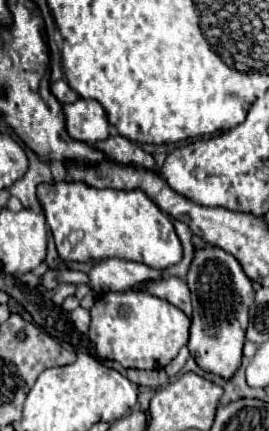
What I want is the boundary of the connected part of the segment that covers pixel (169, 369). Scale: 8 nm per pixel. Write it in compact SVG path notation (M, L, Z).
M182 347L180 349L180 353L164 367L164 371L168 373L168 377L174 377L174 375L178 375L180 373L180 369L184 367L184 363L186 363L186 359L188 359L190 355L188 355L188 349L186 347Z

